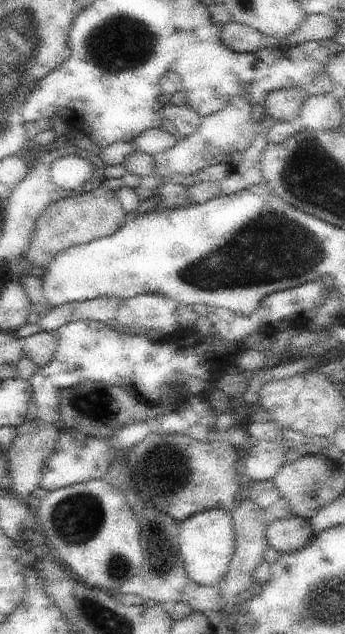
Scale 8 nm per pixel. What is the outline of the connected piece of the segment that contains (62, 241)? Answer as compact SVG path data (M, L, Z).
M102 184L92 190L76 192L50 203L39 217L36 217L31 239L25 248L24 262L27 267L44 269L45 264L65 248L86 244L90 241L113 235L124 222L126 215L115 193Z

